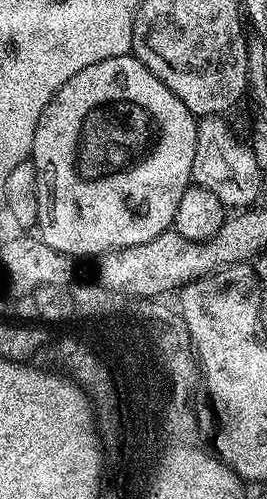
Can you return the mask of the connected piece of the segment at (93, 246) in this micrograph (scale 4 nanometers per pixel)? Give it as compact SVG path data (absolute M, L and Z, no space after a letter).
M131 55L90 63L66 79L42 111L34 131L30 159L38 175L35 228L40 240L73 259L96 259L111 249L150 243L150 239L169 232L182 191L193 184L196 123L186 103Z

